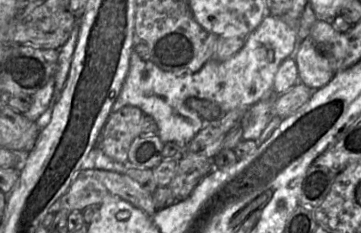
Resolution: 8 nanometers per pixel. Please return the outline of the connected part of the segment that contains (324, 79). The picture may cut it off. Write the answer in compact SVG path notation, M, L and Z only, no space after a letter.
M310 37L301 42L295 62L299 82L312 90L318 90L327 85L335 74L328 59Z

